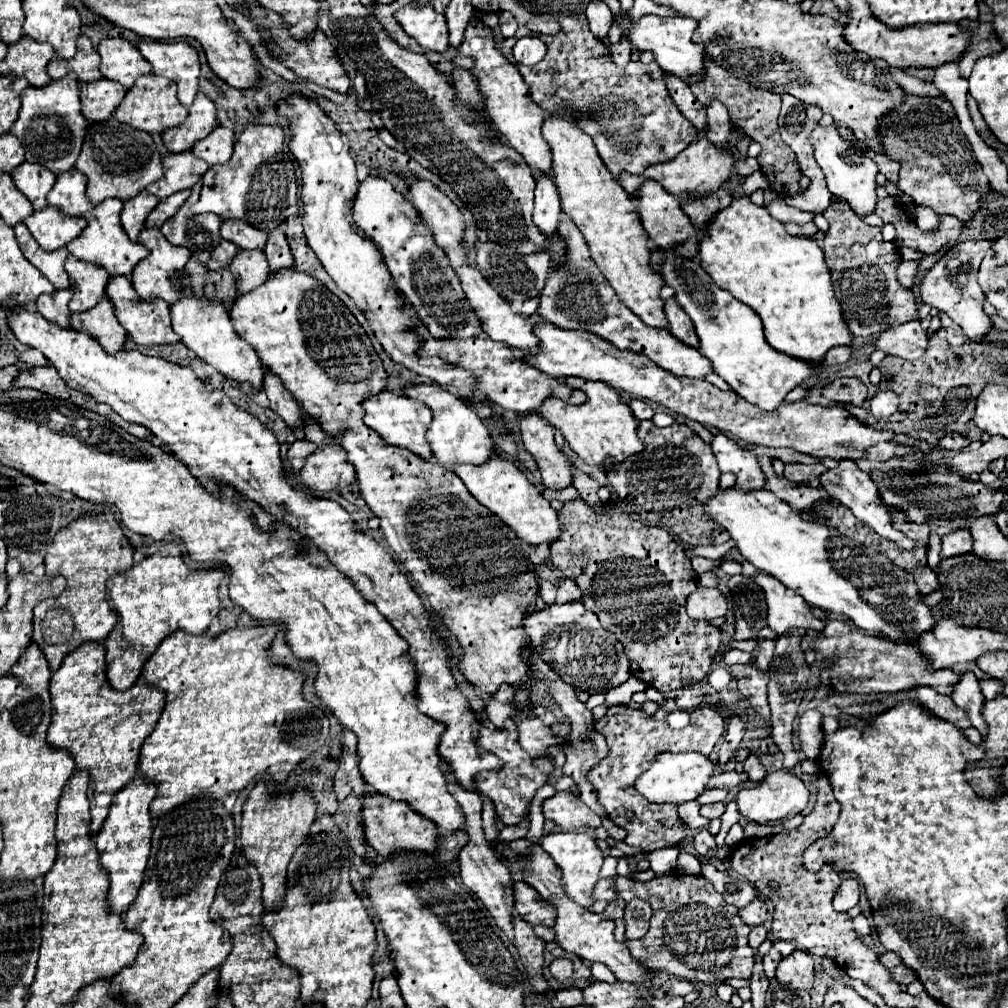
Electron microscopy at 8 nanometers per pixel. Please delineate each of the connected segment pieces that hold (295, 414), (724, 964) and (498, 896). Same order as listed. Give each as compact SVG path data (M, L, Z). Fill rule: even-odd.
M266 369L264 375L264 393L270 401L270 409L274 413L278 413L286 425L290 425L294 431L302 431L302 407L298 405L298 401L292 397L292 393L288 393L288 389L282 385L280 377L276 379L274 373L270 373Z
M672 873L644 883L626 877L614 877L614 881L616 891L622 891L624 895L608 905L606 917L620 923L624 907L634 897L648 899L654 909L648 933L638 941L622 941L630 947L632 955L640 959L640 963L698 983L724 983L732 977L752 977L754 951L748 945L748 937L740 937L740 933L750 933L750 927L740 921L738 909L728 905L724 897L714 891L710 881L700 875ZM680 913L684 913L684 919L680 919Z
M442 765L442 769L444 769L444 775L448 779L448 789L450 789L452 797L458 801L458 805L462 807L462 811L466 815L464 831L470 835L470 843L460 853L460 877L462 877L462 883L470 889L470 893L474 897L478 897L484 903L484 907L488 909L488 913L492 915L492 919L496 921L496 925L512 941L514 939L514 931L512 931L512 919L514 919L514 915L512 915L512 909L514 909L514 883L516 881L512 881L510 869L500 859L496 859L498 855L492 851L492 847L488 845L488 841L484 837L484 831L482 831L482 799L480 799L480 795L474 793L474 791L466 791L464 787L460 787L454 781L454 775L448 769L448 765Z

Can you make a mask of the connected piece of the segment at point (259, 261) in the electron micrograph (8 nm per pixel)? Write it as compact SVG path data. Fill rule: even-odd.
M240 249L232 257L230 271L236 277L238 293L246 293L260 287L268 279L270 267L262 249Z

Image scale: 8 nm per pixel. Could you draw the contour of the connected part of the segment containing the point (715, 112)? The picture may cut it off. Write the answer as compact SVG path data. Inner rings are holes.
M712 101L710 107L706 107L706 111L708 111L706 139L712 141L714 145L720 145L720 141L728 141L728 129L732 129L732 123L724 103Z

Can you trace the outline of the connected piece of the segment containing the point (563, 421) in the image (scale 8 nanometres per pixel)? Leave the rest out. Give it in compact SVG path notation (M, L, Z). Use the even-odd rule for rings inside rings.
M568 377L562 381L574 389L584 391L588 395L588 401L584 405L572 405L562 400L548 398L542 403L540 413L552 427L562 431L564 439L570 443L570 449L576 455L580 455L588 465L610 469L614 465L624 463L628 457L644 451L644 443L636 435L638 429L636 417L628 403L622 401L622 395L616 389L600 381L584 381L576 377Z

